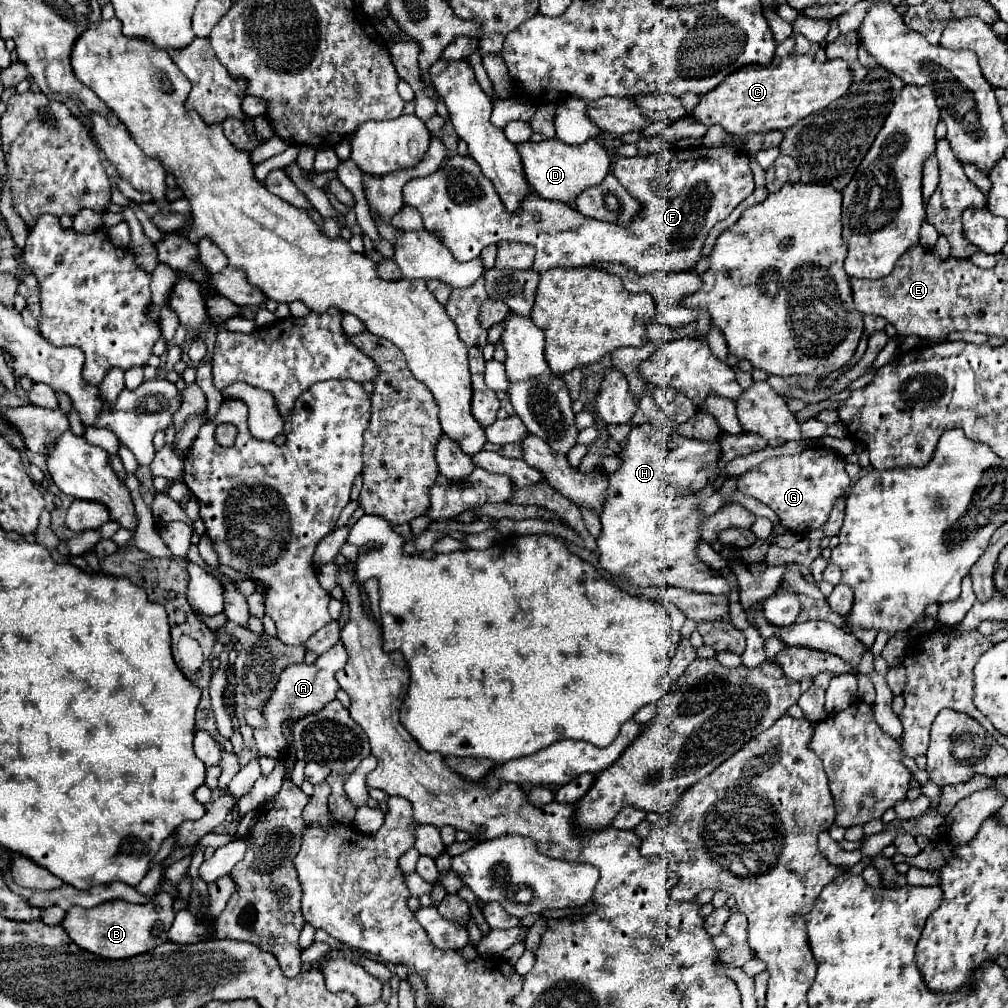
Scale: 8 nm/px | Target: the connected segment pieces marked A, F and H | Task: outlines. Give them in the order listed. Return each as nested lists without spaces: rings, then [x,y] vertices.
[[[342,643],[334,645],[330,651],[322,653],[312,665],[304,665],[304,663],[294,663],[288,665],[282,673],[280,679],[268,699],[268,703],[262,707],[262,717],[266,723],[266,729],[254,729],[254,741],[258,747],[258,757],[282,757],[284,751],[288,749],[288,739],[284,739],[284,723],[296,723],[298,719],[302,719],[304,715],[312,715],[316,711],[320,711],[326,703],[330,703],[336,697],[338,691],[338,683],[336,683],[336,671],[340,671],[346,663],[346,649]]]
[[[694,147],[694,149],[668,149],[662,153],[646,155],[646,157],[618,157],[612,165],[616,169],[616,179],[624,185],[634,199],[640,199],[640,215],[634,217],[628,227],[620,227],[614,223],[596,221],[580,215],[570,205],[558,201],[546,201],[542,197],[528,197],[522,205],[520,213],[508,213],[504,203],[500,201],[494,185],[482,175],[480,167],[470,157],[452,157],[442,163],[442,167],[420,179],[412,179],[404,185],[404,203],[412,205],[420,211],[424,219],[424,227],[452,251],[452,255],[460,261],[472,261],[480,255],[486,245],[500,241],[518,241],[536,247],[534,269],[546,271],[550,267],[584,267],[596,261],[614,261],[624,263],[640,275],[648,275],[654,271],[690,271],[700,259],[700,251],[708,231],[722,219],[726,219],[740,201],[744,201],[754,191],[754,179],[748,165],[748,155],[742,149],[734,147]]]
[[[644,423],[630,431],[628,443],[622,449],[622,467],[608,479],[608,495],[604,501],[604,511],[600,515],[602,535],[598,537],[600,567],[612,575],[626,577],[638,587],[652,585],[672,585],[698,593],[728,593],[728,579],[720,573],[712,573],[706,563],[696,555],[696,543],[700,539],[700,521],[702,515],[696,513],[700,497],[696,493],[686,493],[686,489],[702,489],[710,475],[718,471],[720,445],[714,441],[704,443],[696,439],[686,439],[678,435],[666,435],[666,429],[656,423]]]

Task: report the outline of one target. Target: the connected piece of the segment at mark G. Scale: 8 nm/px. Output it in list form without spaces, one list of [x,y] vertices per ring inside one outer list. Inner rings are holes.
[[[810,447],[798,455],[772,457],[762,461],[760,465],[748,469],[738,477],[738,491],[766,503],[792,533],[806,535],[812,529],[820,529],[836,499],[846,497],[850,491],[850,477],[844,469],[846,461],[832,449],[826,447]]]

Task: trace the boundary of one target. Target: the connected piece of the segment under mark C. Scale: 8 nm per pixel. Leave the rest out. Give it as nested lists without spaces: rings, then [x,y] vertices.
[[[792,33],[784,43],[780,43],[774,61],[768,67],[750,65],[750,67],[742,67],[740,71],[734,71],[716,89],[700,97],[700,103],[692,111],[692,117],[704,125],[720,125],[732,135],[768,133],[774,129],[786,131],[796,121],[816,113],[818,109],[828,107],[832,101],[842,97],[850,85],[852,85],[852,69],[848,63],[844,63],[844,59],[828,59],[820,43],[812,43],[804,35]]]

